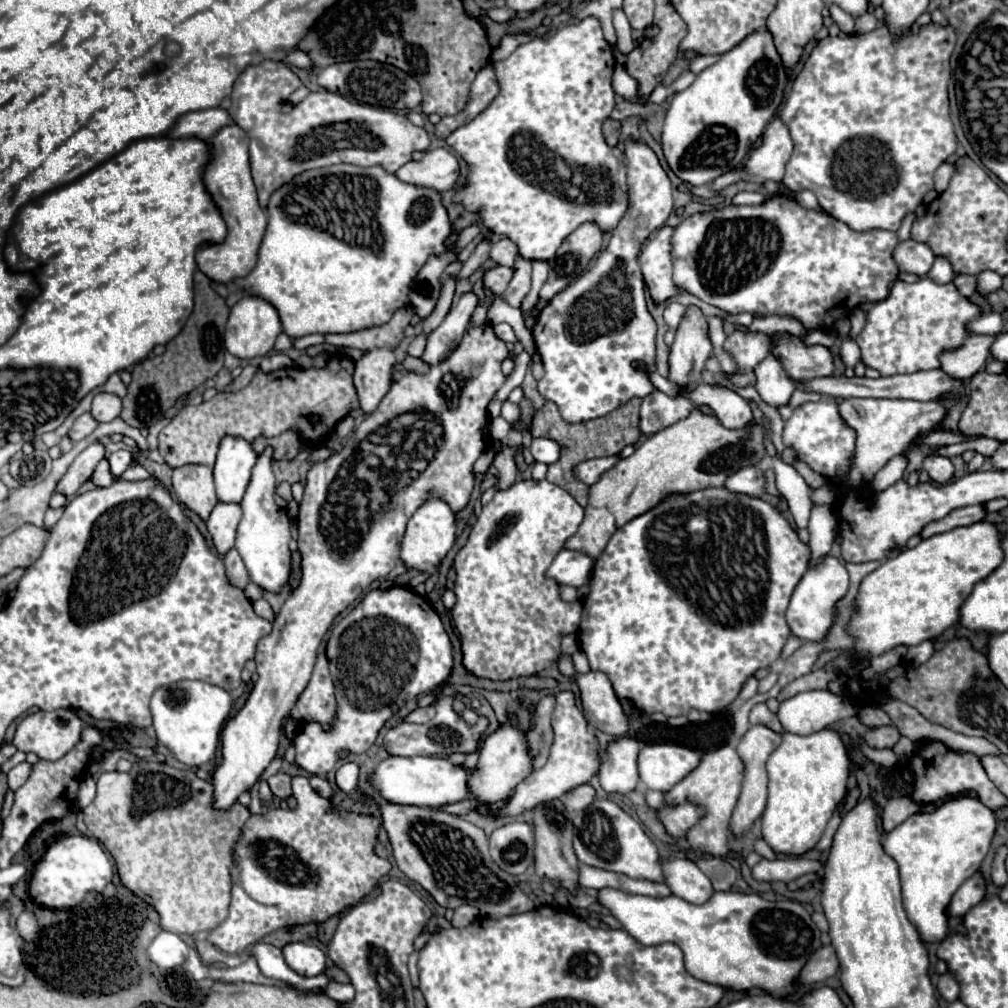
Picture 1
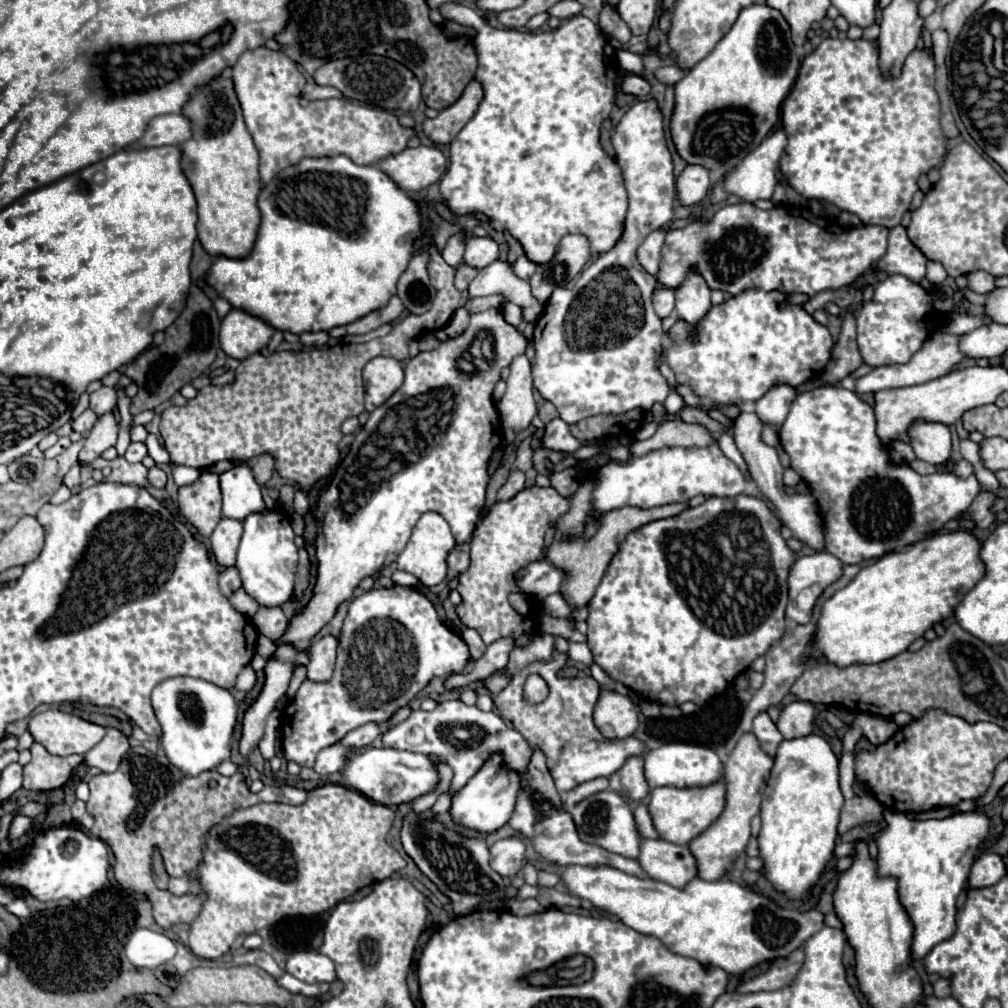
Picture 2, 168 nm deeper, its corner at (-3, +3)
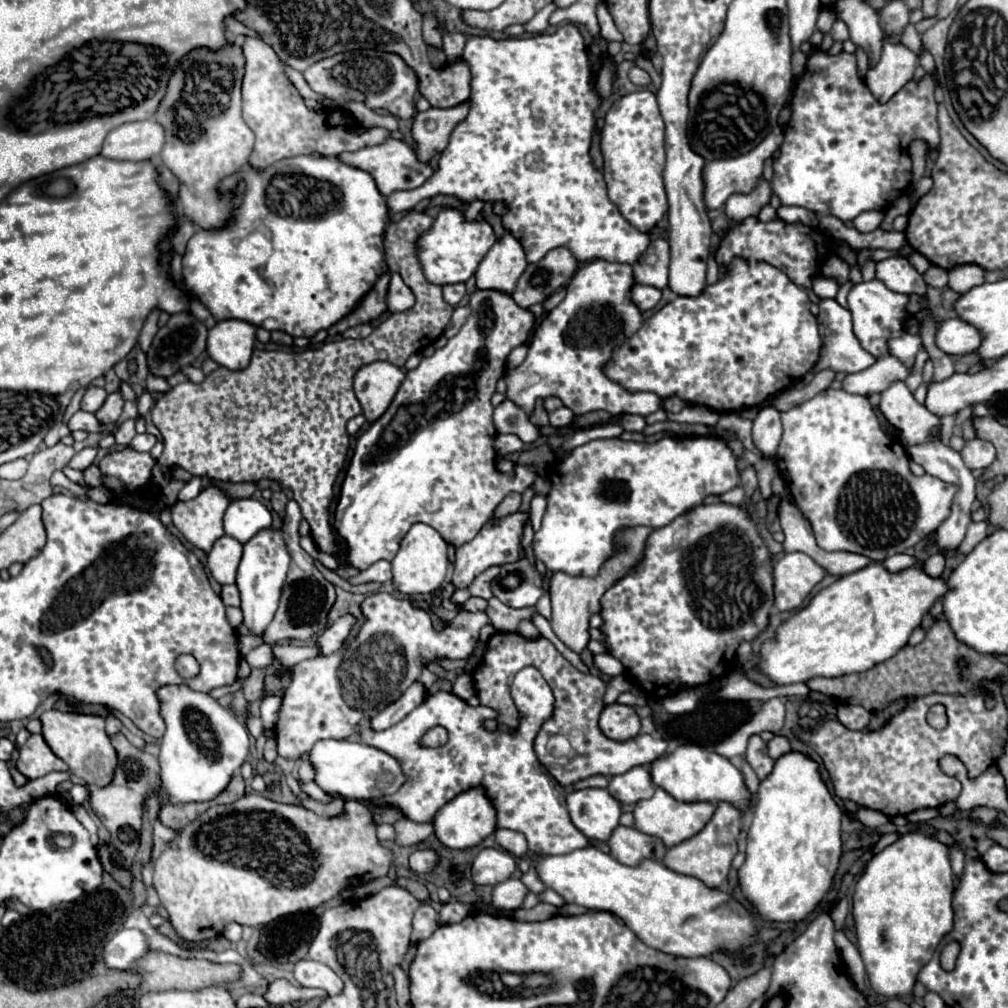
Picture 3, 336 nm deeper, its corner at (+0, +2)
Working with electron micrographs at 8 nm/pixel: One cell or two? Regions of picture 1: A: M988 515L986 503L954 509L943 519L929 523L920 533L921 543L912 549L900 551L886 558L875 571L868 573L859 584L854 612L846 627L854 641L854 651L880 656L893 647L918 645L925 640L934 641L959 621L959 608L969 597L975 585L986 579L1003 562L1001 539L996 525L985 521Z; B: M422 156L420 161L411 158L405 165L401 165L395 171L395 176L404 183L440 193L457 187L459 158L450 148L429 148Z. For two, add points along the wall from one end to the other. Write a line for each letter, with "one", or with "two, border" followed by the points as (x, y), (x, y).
A: two, border (984, 520), (971, 525), (956, 526), (951, 530), (939, 532), (923, 539)
B: one

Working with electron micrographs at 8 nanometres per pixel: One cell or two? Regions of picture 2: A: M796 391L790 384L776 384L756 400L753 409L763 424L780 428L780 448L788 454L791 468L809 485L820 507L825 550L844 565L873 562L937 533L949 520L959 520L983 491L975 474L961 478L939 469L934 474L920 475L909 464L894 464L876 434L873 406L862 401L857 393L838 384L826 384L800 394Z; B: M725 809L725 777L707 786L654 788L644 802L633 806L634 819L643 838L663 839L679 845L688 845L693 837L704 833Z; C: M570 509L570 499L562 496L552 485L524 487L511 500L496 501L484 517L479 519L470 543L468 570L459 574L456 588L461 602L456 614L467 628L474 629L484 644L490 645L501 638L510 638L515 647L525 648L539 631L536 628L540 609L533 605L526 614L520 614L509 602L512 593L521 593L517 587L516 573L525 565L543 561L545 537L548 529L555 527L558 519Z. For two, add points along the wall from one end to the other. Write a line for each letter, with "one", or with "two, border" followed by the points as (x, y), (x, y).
A: two, border (797, 393), (788, 410), (780, 427)
B: two, border (646, 801), (649, 816), (660, 838)
C: one

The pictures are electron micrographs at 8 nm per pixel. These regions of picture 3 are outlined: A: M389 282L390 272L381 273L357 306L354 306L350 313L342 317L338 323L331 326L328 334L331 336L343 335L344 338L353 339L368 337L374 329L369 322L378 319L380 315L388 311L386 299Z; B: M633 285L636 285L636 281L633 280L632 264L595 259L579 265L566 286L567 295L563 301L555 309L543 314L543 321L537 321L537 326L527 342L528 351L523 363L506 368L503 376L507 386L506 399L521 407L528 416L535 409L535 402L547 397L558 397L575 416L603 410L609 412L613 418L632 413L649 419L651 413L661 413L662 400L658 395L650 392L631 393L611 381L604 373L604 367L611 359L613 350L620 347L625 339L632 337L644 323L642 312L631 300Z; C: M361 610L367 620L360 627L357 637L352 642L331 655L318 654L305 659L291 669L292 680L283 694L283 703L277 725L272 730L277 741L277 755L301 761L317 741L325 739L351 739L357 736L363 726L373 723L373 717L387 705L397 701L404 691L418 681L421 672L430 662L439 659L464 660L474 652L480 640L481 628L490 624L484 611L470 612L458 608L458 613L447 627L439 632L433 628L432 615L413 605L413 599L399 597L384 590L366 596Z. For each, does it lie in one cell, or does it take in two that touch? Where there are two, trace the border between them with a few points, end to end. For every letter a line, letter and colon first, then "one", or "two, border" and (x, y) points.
A: two, border (368, 324), (364, 322), (349, 326), (342, 334)
B: one
C: one

